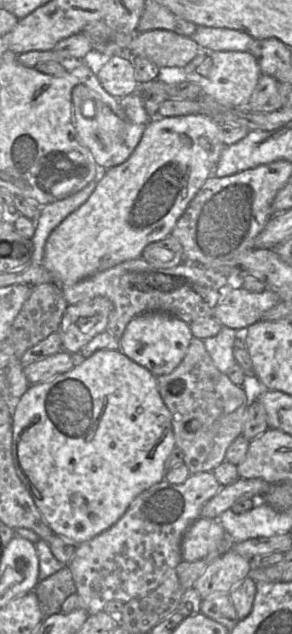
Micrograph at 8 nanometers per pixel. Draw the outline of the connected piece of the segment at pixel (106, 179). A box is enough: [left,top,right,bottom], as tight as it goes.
[42,115,224,287]

